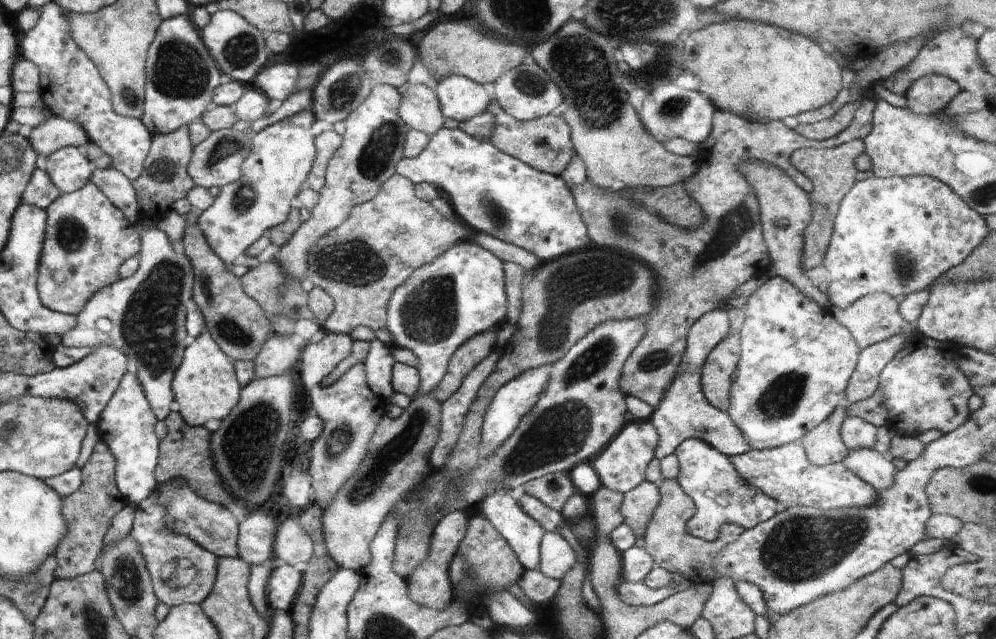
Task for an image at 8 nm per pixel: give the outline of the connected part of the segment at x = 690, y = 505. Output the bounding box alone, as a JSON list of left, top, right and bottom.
[644,478,745,582]

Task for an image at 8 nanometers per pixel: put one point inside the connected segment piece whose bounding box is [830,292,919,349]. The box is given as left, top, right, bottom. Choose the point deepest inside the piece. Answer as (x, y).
(876, 317)

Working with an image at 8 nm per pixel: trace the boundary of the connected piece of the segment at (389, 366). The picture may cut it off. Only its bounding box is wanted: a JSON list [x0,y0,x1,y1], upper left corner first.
[363,339,395,406]

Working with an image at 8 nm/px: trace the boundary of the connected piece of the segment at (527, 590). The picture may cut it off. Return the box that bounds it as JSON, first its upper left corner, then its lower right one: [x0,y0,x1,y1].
[517,568,561,604]

